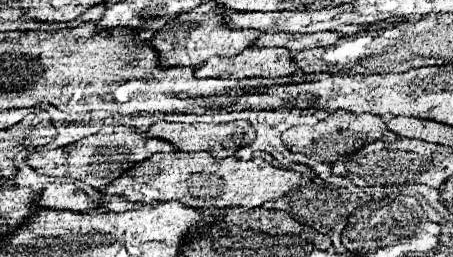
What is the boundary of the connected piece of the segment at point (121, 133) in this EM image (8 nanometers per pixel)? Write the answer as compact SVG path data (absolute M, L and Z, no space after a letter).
M104 126L98 134L86 136L76 144L56 148L56 150L34 150L32 158L28 158L28 166L34 168L38 174L54 176L54 178L72 178L82 180L88 186L100 190L116 180L124 170L150 158L156 152L172 152L174 146L164 140L150 140L144 134L126 128L126 126Z

